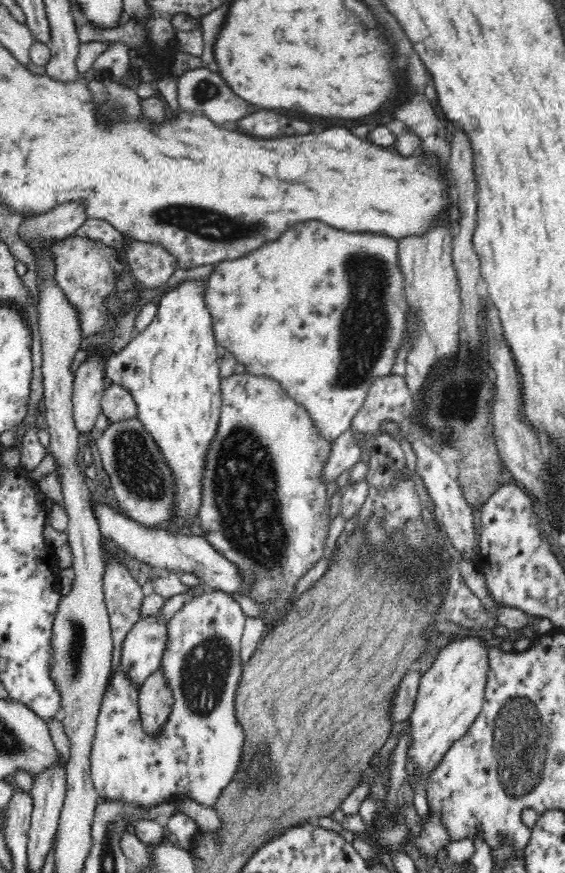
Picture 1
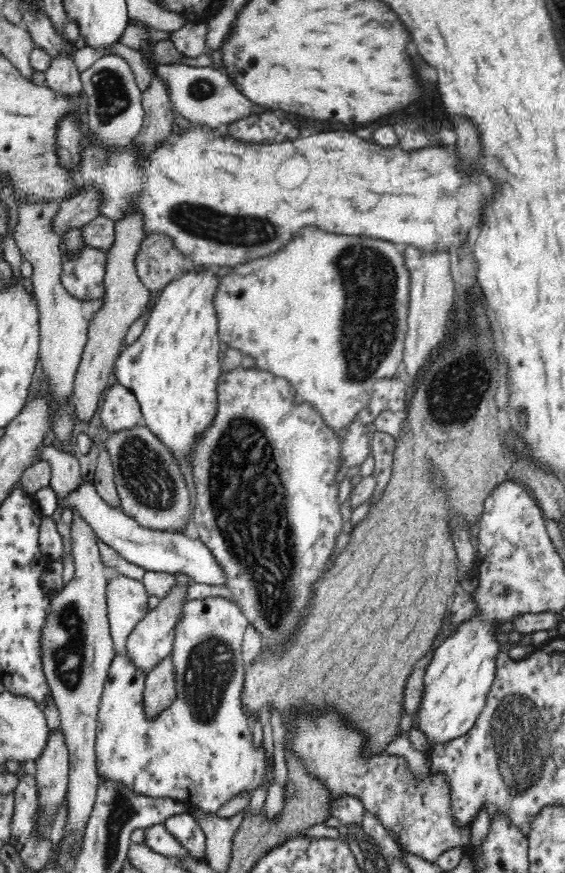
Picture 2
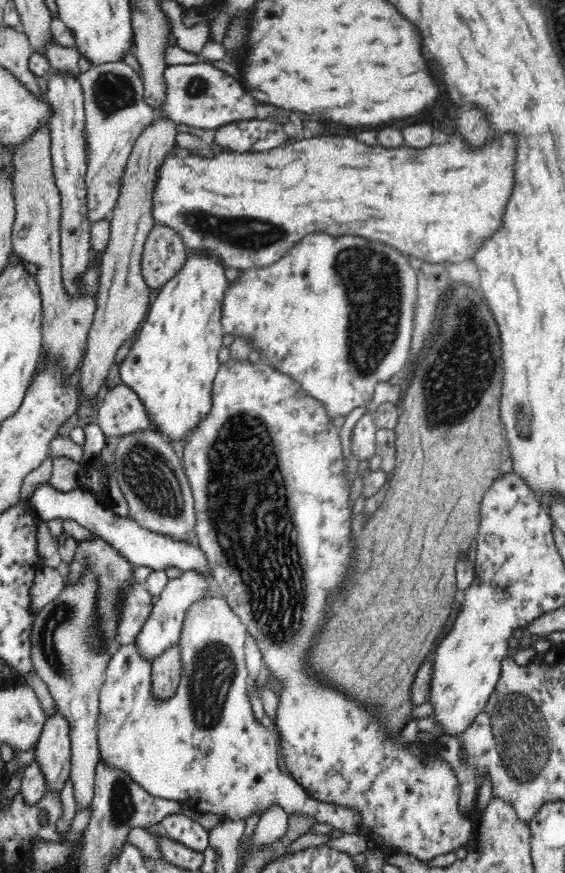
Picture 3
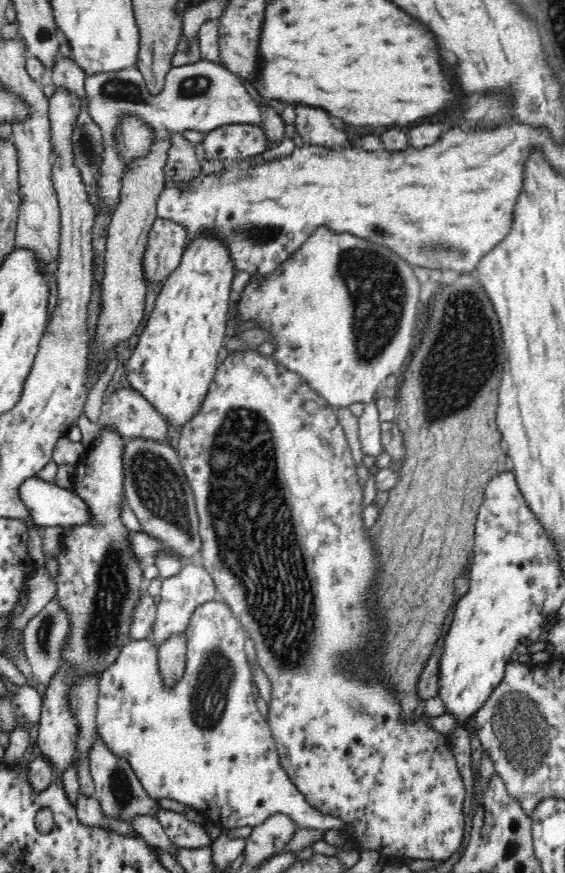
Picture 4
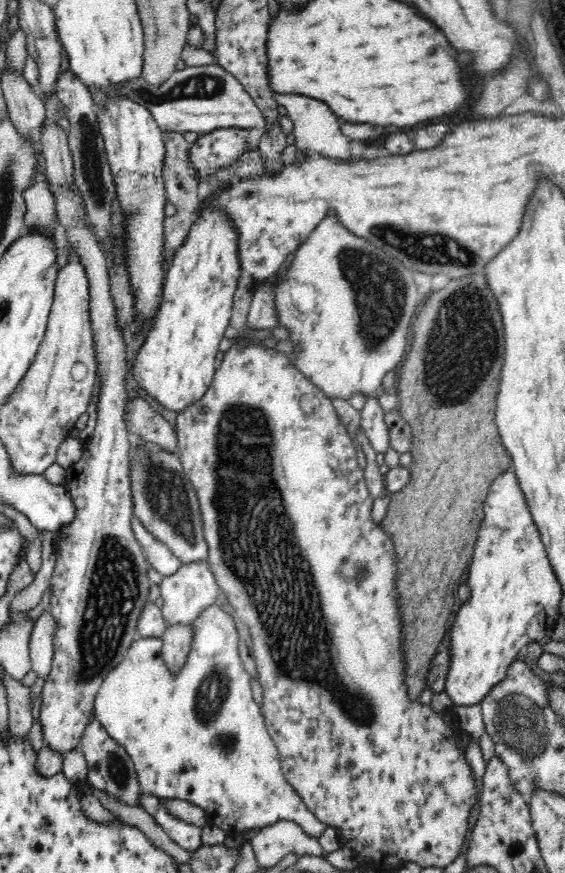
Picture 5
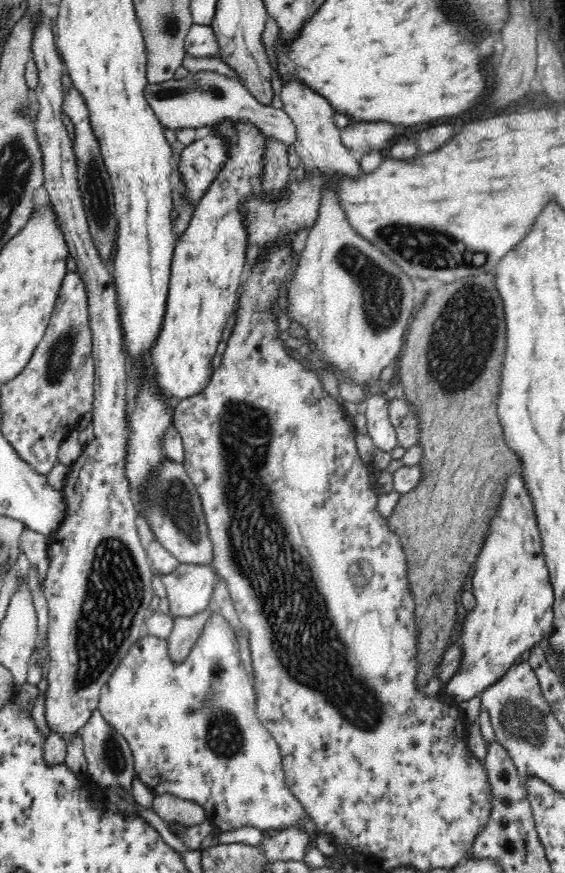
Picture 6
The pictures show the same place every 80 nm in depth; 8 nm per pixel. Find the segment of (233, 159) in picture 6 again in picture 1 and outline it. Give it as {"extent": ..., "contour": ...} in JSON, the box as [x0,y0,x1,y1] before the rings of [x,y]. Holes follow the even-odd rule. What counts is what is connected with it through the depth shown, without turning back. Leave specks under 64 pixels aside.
{"extent":[102,281,221,535],"contour":[[[200,281],[185,282],[166,290],[161,295],[153,322],[140,331],[122,351],[111,354],[102,362],[104,376],[122,386],[133,397],[137,417],[154,439],[166,465],[170,467],[170,476],[174,479],[174,494],[168,520],[170,529],[167,532],[173,534],[185,530],[185,535],[191,535],[189,529],[196,519],[198,524],[207,452],[218,432],[221,415],[220,357],[216,353],[211,314],[204,303],[204,290]]]}

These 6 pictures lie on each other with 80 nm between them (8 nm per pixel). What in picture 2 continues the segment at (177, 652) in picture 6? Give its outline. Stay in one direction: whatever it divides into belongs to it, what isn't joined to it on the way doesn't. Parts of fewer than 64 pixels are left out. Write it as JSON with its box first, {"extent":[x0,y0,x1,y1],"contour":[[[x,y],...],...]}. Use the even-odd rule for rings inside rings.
{"extent":[143,655,176,719],"contour":[[[168,655],[159,662],[146,676],[143,689],[144,713],[148,719],[159,717],[176,698],[174,688],[174,665]]]}

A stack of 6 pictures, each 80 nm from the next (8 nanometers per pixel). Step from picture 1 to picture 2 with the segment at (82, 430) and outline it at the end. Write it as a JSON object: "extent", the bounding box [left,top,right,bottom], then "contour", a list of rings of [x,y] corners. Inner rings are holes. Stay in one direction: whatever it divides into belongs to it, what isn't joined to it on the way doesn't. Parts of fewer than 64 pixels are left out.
{"extent":[71,213,152,423],"contour":[[[130,213],[115,224],[115,241],[112,248],[107,250],[108,268],[104,282],[106,296],[103,297],[103,307],[96,311],[94,320],[89,323],[87,343],[75,374],[71,403],[78,422],[88,423],[96,414],[98,402],[103,398],[104,390],[108,386],[114,360],[124,348],[122,339],[131,324],[146,310],[152,297],[152,292],[144,287],[135,268],[136,252],[144,237],[142,217],[136,213]]]}

